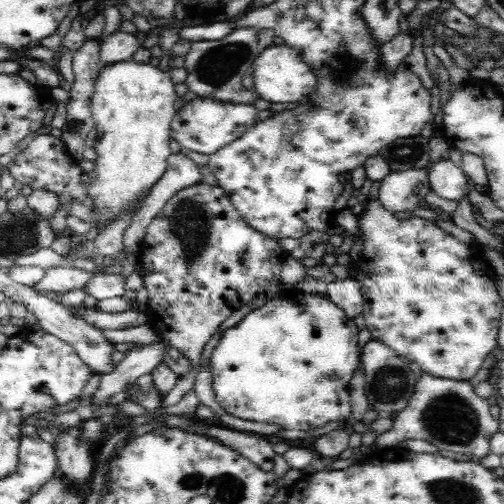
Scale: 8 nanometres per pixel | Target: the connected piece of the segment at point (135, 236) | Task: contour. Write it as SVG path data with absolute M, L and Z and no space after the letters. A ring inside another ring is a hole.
M172 153L167 160L166 168L160 178L151 186L145 199L141 202L131 228L125 233L124 247L130 254L138 253L144 232L155 216L162 212L168 200L184 188L192 188L204 182L200 166L182 153Z

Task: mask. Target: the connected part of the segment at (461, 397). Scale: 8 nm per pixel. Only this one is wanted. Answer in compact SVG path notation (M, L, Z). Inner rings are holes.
M422 371L408 404L392 420L392 427L377 434L373 446L389 450L406 440L426 440L438 447L442 456L485 457L491 452L490 440L498 432L498 422L489 411L488 402L472 392L472 382L437 378Z

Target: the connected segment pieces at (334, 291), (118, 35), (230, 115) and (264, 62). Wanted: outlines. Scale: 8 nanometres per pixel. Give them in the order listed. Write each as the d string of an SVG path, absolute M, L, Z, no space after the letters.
M354 276L348 280L338 280L327 284L325 295L346 312L350 318L355 318L364 311L364 298L361 292L360 282L354 280Z
M119 29L106 36L100 44L100 63L107 65L114 61L132 59L134 53L141 47L136 35L121 32Z
M197 96L174 111L169 122L169 137L181 148L210 156L246 134L258 122L258 112L254 105L223 103L214 97Z
M285 44L270 45L260 52L254 60L254 91L260 93L260 98L274 104L298 102L307 98L318 86L318 77L312 67L300 55L300 51Z

